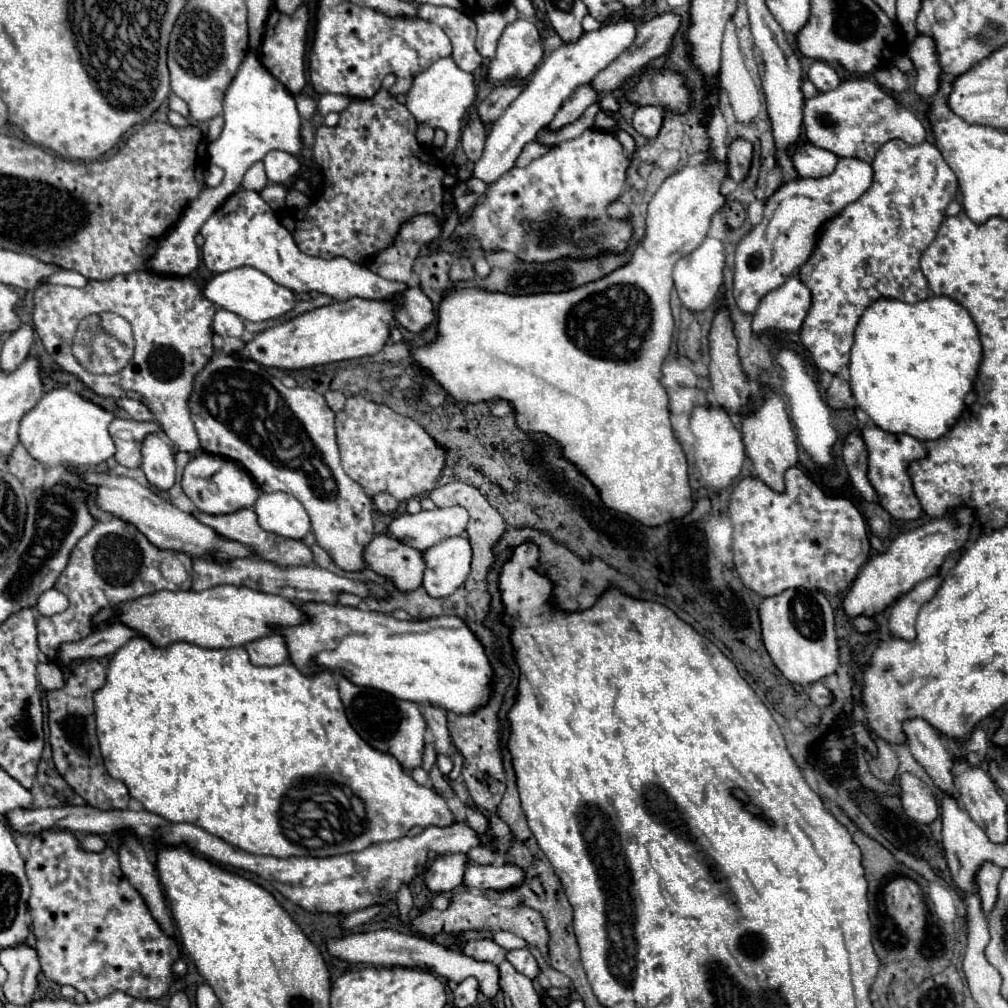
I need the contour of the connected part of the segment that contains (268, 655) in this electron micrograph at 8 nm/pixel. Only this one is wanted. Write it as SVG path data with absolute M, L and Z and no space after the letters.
M271 633L267 637L251 641L243 647L249 653L249 661L253 665L281 665L289 659L287 649L285 649L285 641L277 633Z

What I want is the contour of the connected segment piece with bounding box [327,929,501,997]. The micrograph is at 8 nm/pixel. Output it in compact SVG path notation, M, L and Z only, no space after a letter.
M381 929L381 931L369 931L369 933L353 933L341 939L331 939L327 943L329 953L349 961L349 963L367 963L367 965L399 965L399 967L413 967L413 969L423 969L429 971L433 975L445 977L449 981L461 983L467 977L475 977L479 981L479 991L485 997L495 997L499 993L499 967L495 963L487 963L487 961L477 961L469 955L465 955L463 951L455 951L455 949L447 949L443 945L439 945L433 939L425 939L425 937L417 937L417 935L407 935L407 933L399 933L399 931L389 931L389 929Z

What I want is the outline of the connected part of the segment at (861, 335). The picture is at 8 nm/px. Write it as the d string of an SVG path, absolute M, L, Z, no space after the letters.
M933 295L919 303L877 299L863 313L851 349L851 391L857 405L887 433L907 433L919 441L943 437L966 409L965 395L971 391L981 363L981 341L969 311L947 295Z

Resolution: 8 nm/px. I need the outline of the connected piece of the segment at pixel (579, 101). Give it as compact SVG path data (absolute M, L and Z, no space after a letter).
M583 85L583 87L577 87L573 91L573 95L563 103L563 107L557 111L555 119L549 123L549 131L559 131L563 129L567 123L573 123L581 117L581 113L599 99L599 95L591 89L591 85Z

